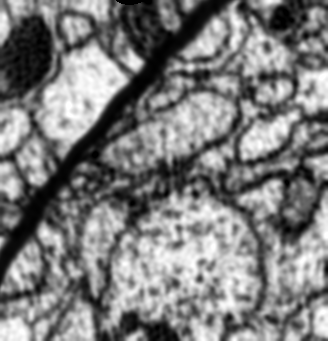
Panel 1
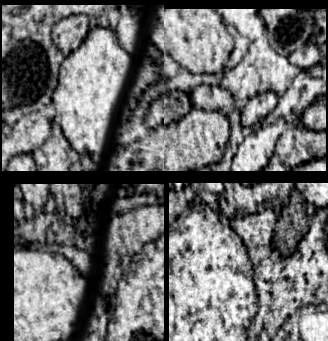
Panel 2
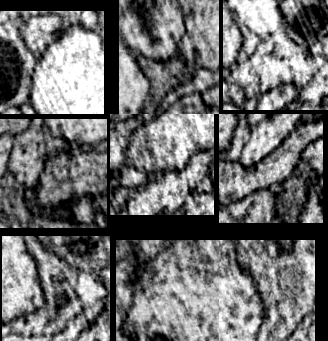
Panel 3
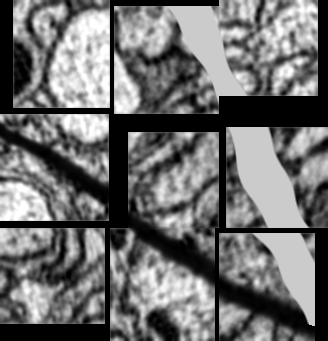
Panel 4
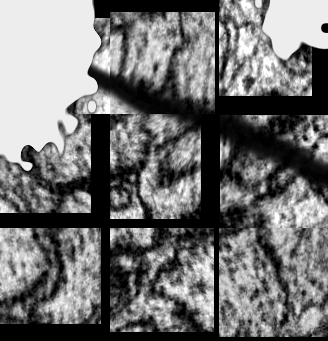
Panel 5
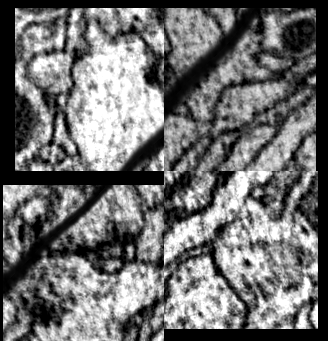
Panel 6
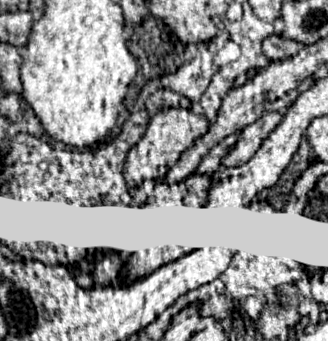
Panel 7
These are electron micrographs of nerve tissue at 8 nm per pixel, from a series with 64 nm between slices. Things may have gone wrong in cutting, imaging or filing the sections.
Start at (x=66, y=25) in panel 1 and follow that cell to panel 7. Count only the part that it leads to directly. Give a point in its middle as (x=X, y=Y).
(x=14, y=29)

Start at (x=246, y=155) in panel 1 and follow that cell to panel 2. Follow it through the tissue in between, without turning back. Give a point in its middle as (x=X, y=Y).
(x=257, y=149)

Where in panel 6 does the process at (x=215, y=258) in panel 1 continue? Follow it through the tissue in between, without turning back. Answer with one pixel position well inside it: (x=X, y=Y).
(x=195, y=307)

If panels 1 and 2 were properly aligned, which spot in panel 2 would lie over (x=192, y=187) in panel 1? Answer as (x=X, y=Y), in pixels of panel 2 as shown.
(x=201, y=205)

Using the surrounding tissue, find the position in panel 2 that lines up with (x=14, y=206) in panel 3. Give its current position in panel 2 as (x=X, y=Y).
(x=57, y=232)

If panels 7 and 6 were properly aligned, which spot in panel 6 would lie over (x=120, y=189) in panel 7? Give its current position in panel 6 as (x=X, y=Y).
(x=134, y=211)

